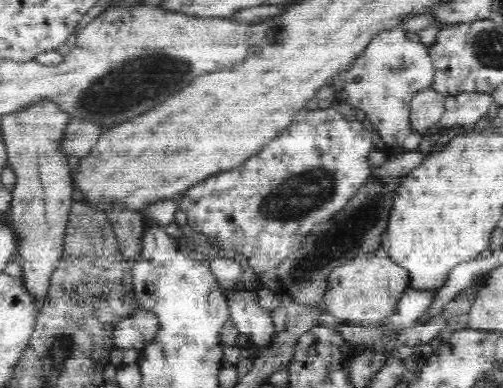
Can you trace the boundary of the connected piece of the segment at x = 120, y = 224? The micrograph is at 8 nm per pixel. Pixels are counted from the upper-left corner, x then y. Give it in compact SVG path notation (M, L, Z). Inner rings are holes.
M121 208L107 214L116 234L119 254L132 265L143 256L143 234L141 212L123 211Z

